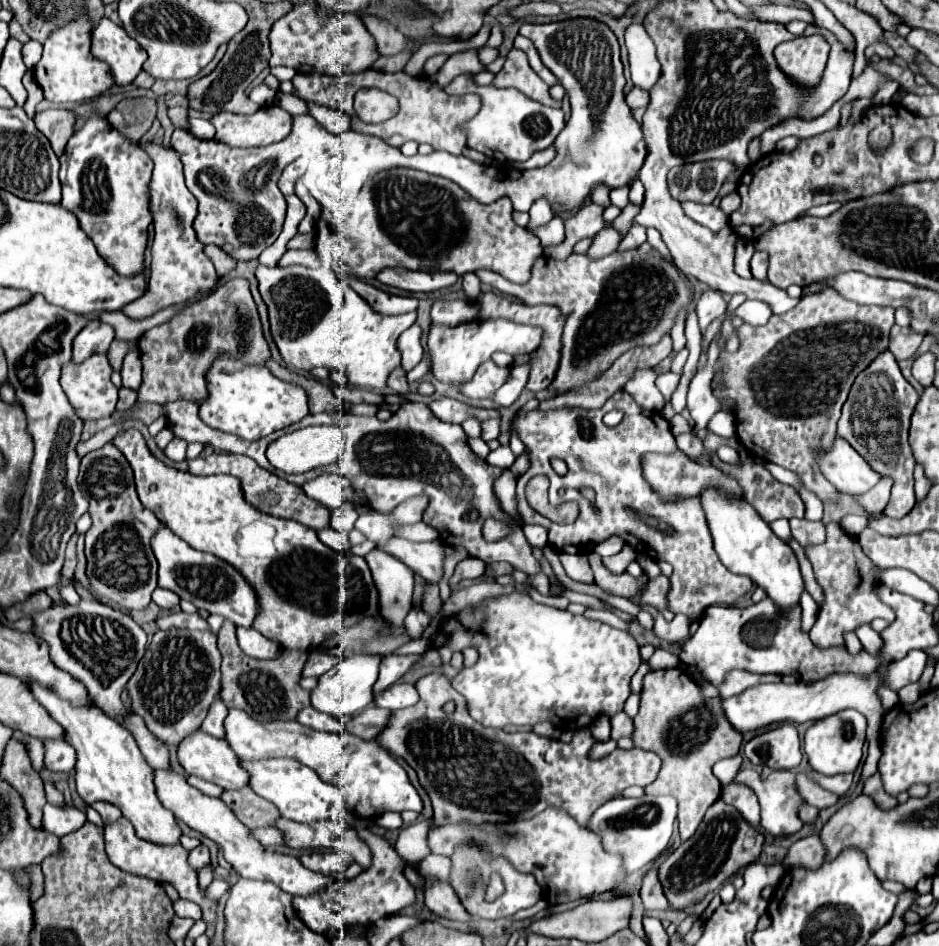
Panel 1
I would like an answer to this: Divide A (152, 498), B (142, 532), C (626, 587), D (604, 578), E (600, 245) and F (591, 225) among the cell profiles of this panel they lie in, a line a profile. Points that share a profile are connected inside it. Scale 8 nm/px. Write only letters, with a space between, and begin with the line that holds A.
A
B
C D
E
F

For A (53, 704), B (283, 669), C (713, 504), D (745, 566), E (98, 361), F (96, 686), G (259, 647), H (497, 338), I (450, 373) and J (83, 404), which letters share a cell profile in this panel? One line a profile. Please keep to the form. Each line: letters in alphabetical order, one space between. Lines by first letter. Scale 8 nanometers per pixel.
A
B
C D
E J
F
G
H I

